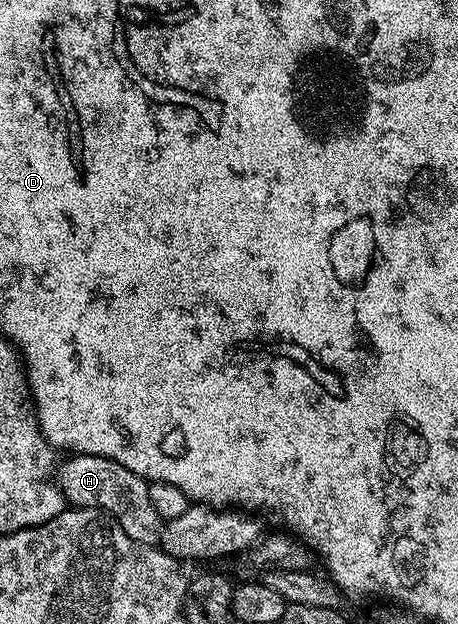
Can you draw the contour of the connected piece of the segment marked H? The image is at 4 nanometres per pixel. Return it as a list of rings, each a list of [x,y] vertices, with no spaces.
[[[71,454],[64,463],[56,467],[56,482],[71,508],[92,507],[103,512],[118,522],[120,529],[132,537],[132,541],[153,547],[162,538],[164,520],[152,509],[152,501],[148,497],[150,483],[141,479],[132,469],[124,469],[116,461],[108,457],[95,455]]]

